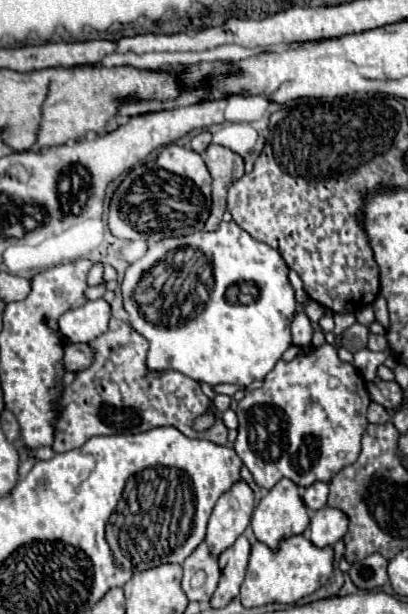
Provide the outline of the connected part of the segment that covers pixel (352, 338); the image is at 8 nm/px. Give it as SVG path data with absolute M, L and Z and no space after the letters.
M355 323L341 333L341 345L351 353L357 353L367 347L367 337L369 337L369 329L365 325Z

